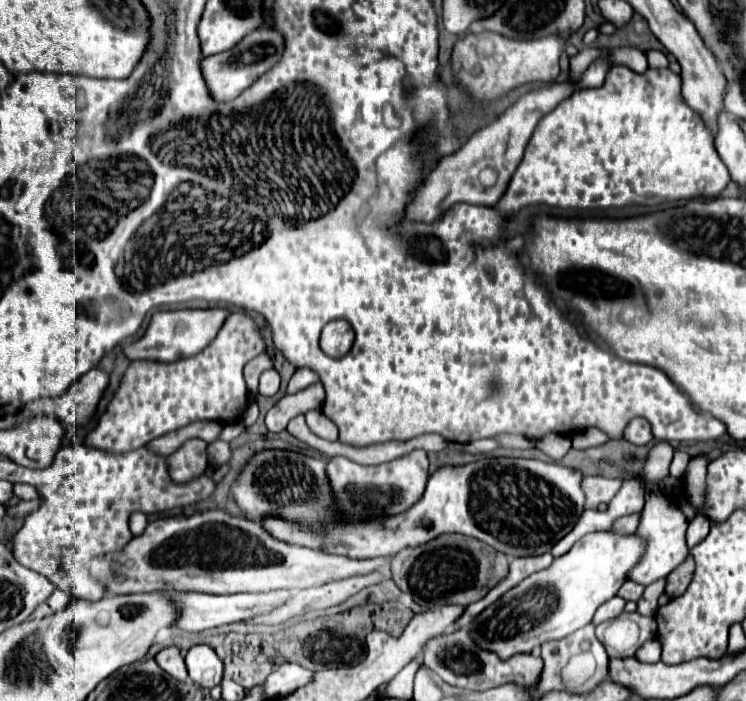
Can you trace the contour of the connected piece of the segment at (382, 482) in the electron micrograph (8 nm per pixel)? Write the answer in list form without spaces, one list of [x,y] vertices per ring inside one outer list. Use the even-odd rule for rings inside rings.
[[[414,450],[402,458],[396,458],[380,466],[362,466],[348,460],[346,456],[334,456],[328,460],[328,474],[330,484],[336,492],[336,500],[340,502],[340,510],[346,510],[348,516],[400,514],[422,496],[422,490],[428,482],[428,458],[426,452]]]

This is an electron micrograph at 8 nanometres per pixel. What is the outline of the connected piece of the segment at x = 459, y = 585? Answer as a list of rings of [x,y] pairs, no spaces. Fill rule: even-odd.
[[[442,534],[434,542],[428,542],[420,548],[402,550],[392,558],[392,580],[394,584],[410,594],[422,604],[460,604],[468,606],[478,602],[496,586],[508,572],[508,558],[498,554],[494,548],[466,538],[462,534]],[[498,578],[498,580],[496,580]]]

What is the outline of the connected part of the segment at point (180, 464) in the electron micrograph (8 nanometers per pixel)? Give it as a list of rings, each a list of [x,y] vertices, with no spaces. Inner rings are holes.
[[[190,440],[176,454],[170,454],[170,476],[176,482],[186,482],[190,474],[198,474],[198,470],[206,470],[206,442]]]

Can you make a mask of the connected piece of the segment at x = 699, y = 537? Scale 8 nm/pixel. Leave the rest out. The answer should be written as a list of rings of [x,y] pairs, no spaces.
[[[698,514],[698,516],[694,516],[694,518],[692,518],[692,522],[688,524],[686,542],[688,542],[688,546],[690,546],[690,548],[692,548],[692,546],[696,546],[698,542],[702,542],[702,540],[706,538],[706,534],[708,534],[708,530],[710,530],[710,526],[706,526],[706,522],[708,522],[708,518],[706,518],[706,516],[702,516],[702,514]]]

